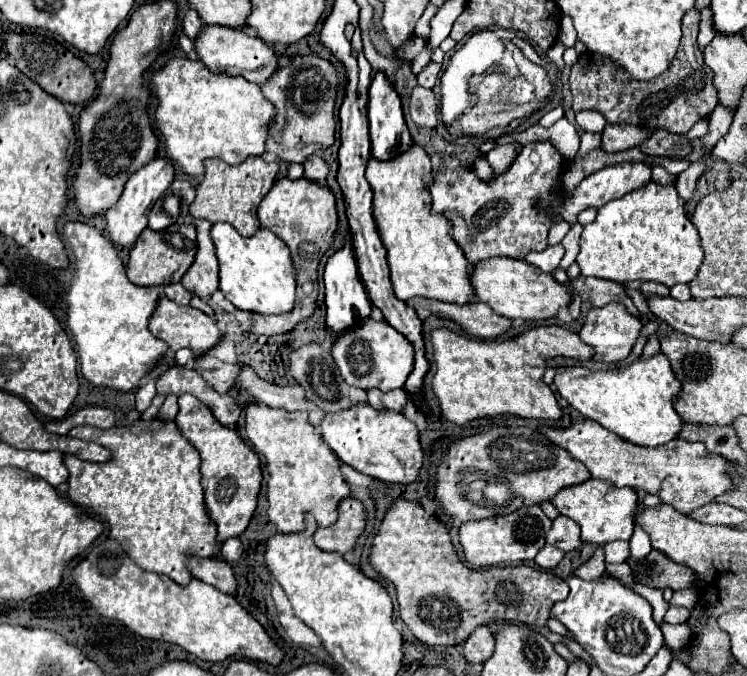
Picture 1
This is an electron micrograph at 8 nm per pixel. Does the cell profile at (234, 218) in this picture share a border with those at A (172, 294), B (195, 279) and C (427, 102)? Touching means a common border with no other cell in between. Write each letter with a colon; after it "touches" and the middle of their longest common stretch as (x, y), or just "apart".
A: apart
B: touches (203, 219)
C: apart

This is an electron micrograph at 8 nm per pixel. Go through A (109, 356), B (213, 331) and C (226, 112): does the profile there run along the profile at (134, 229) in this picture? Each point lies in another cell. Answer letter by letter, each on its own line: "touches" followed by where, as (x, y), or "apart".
A: touches (111, 240)
B: apart
C: touches (171, 163)

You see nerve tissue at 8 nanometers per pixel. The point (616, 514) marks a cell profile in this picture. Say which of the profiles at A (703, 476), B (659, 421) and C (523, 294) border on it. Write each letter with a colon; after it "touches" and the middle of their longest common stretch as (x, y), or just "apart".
A: touches (612, 483)
B: apart
C: apart

